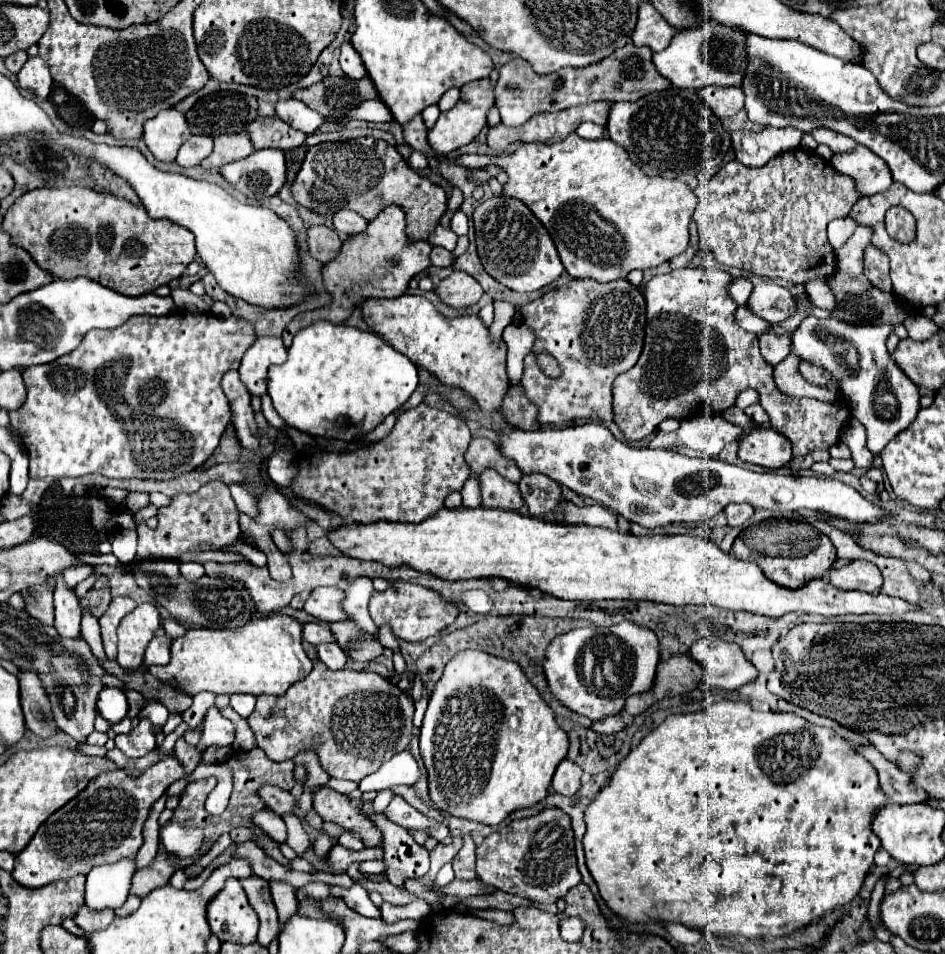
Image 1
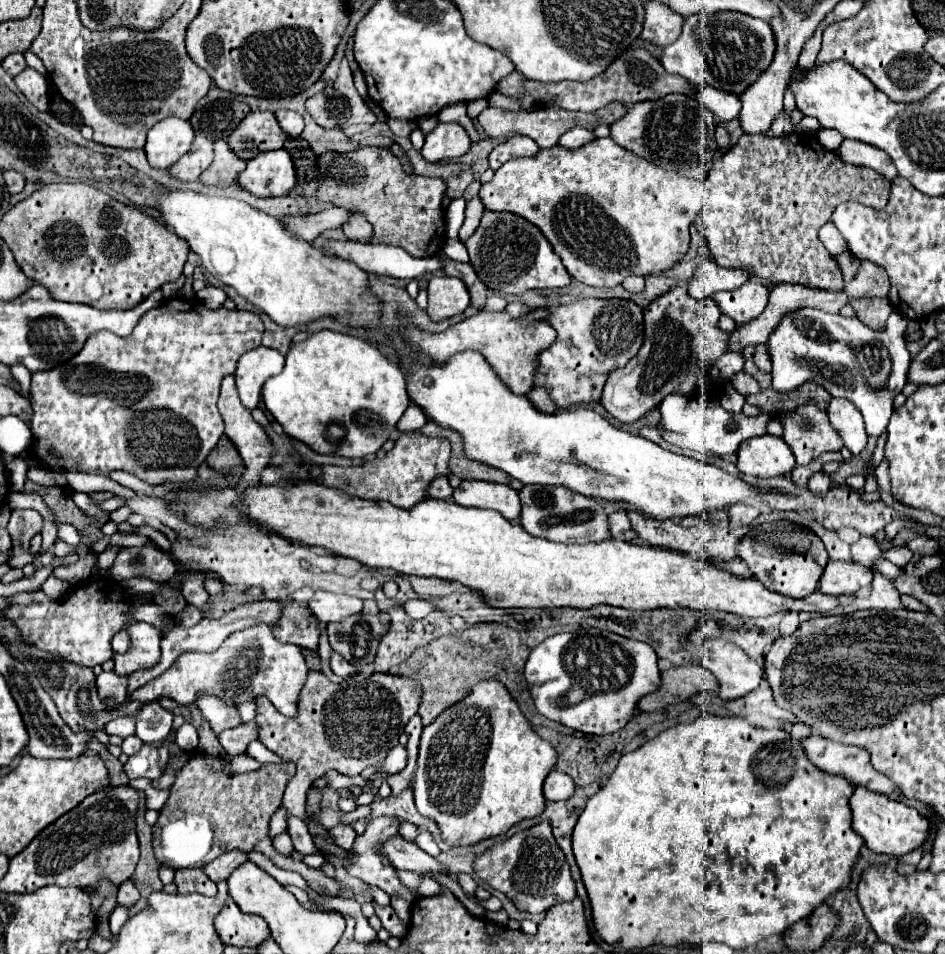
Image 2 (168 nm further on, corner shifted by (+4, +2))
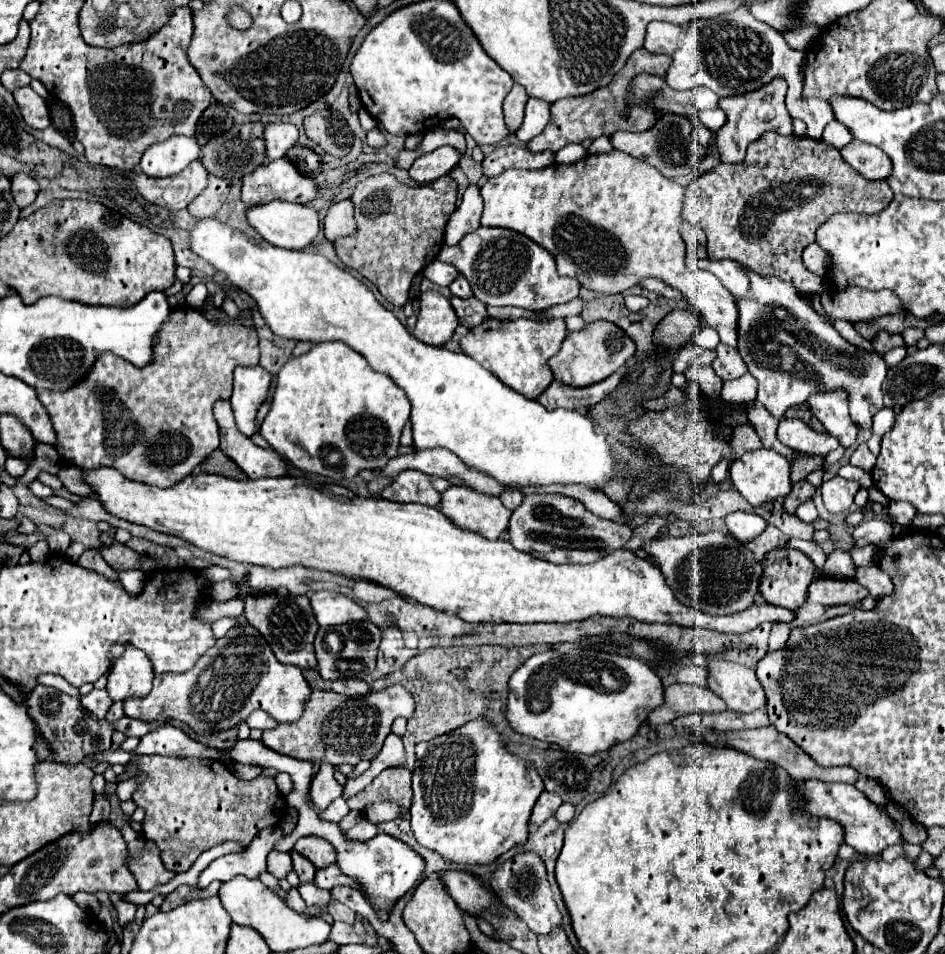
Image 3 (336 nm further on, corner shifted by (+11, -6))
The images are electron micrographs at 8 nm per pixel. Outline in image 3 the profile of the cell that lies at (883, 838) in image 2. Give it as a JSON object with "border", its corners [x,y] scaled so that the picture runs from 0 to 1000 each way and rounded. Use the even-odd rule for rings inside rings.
{"border":[[[854,818],[854,820],[843,820],[843,822],[846,822],[846,834],[852,836],[852,847],[856,847],[856,853],[873,855],[873,857],[888,862],[894,868],[894,885],[898,885],[905,893],[909,893],[913,897],[926,897],[926,895],[932,895],[939,887],[958,885],[949,864],[939,853],[939,849],[924,843],[905,824],[875,822],[875,820],[867,820],[867,818]]]}

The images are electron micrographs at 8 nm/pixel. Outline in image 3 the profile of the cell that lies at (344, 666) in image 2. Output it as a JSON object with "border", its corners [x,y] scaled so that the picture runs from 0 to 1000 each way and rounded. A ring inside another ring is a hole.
{"border":[[[369,711],[369,713],[352,713],[350,723],[367,730],[378,730],[378,727],[388,727],[390,719],[378,711]]]}

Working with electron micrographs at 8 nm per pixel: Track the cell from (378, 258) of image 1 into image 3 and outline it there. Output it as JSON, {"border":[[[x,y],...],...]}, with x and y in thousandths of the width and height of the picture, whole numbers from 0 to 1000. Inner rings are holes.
{"border":[[[361,210],[348,216],[346,226],[342,231],[342,243],[348,254],[354,254],[357,249],[363,249],[363,247],[371,247],[376,245],[376,241],[378,241],[378,235],[374,229],[371,210]]]}

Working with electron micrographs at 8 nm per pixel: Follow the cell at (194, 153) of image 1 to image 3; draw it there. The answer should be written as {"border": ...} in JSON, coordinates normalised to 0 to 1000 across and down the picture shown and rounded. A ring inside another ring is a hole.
{"border":[[[204,168],[196,178],[179,187],[156,187],[151,180],[137,182],[151,208],[179,220],[198,218],[219,195],[219,178],[213,168]]]}

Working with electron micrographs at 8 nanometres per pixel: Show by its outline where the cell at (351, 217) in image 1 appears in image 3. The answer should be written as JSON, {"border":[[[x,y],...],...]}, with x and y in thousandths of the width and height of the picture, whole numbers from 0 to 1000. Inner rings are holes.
{"border":[[[289,210],[289,212],[278,214],[278,216],[268,216],[268,218],[261,220],[261,231],[272,241],[272,245],[276,249],[280,249],[283,254],[287,254],[291,258],[308,260],[308,262],[325,260],[333,252],[333,247],[338,243],[335,222],[331,218],[321,216],[321,214],[308,214],[308,212]]]}

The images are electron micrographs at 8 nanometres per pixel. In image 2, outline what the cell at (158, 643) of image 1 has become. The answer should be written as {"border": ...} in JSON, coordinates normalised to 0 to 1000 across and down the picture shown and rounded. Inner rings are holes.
{"border":[[[108,704],[102,711],[102,721],[104,721],[104,732],[108,736],[121,734],[123,738],[133,736],[133,709],[123,709],[121,704]]]}

